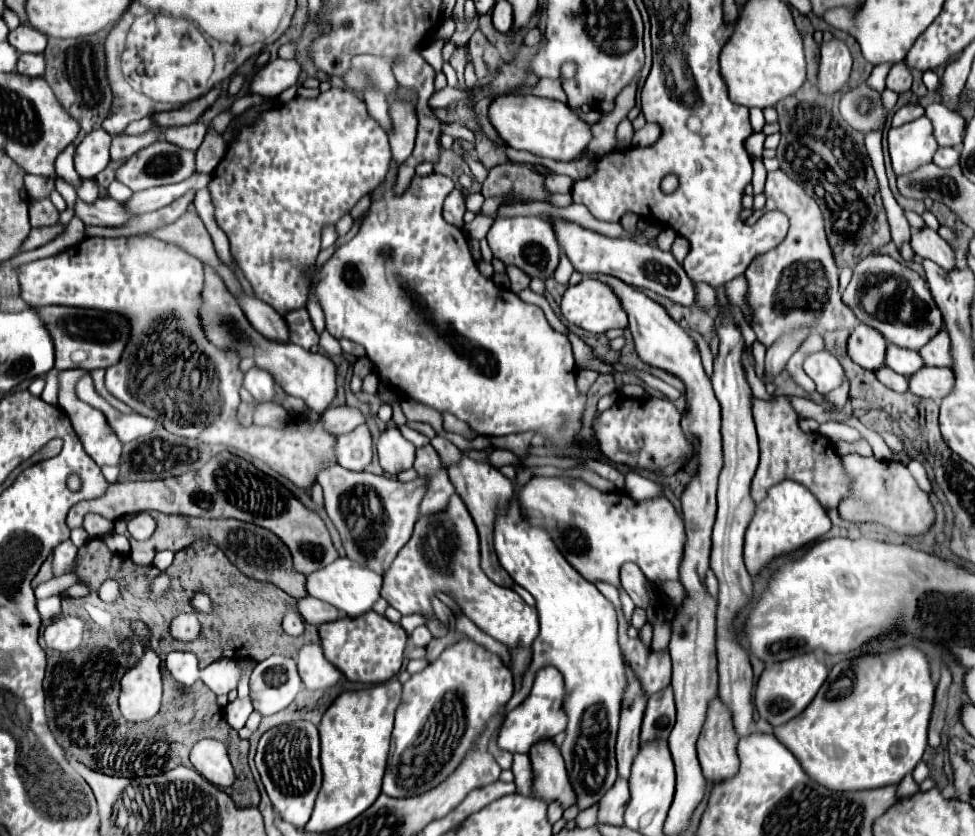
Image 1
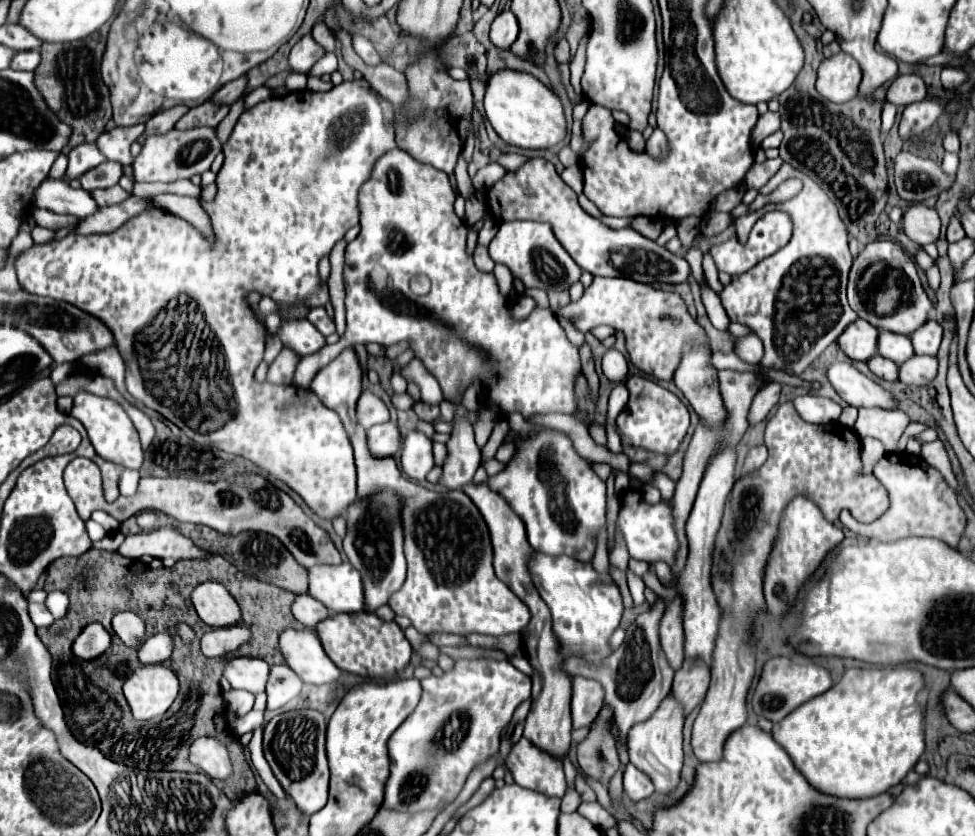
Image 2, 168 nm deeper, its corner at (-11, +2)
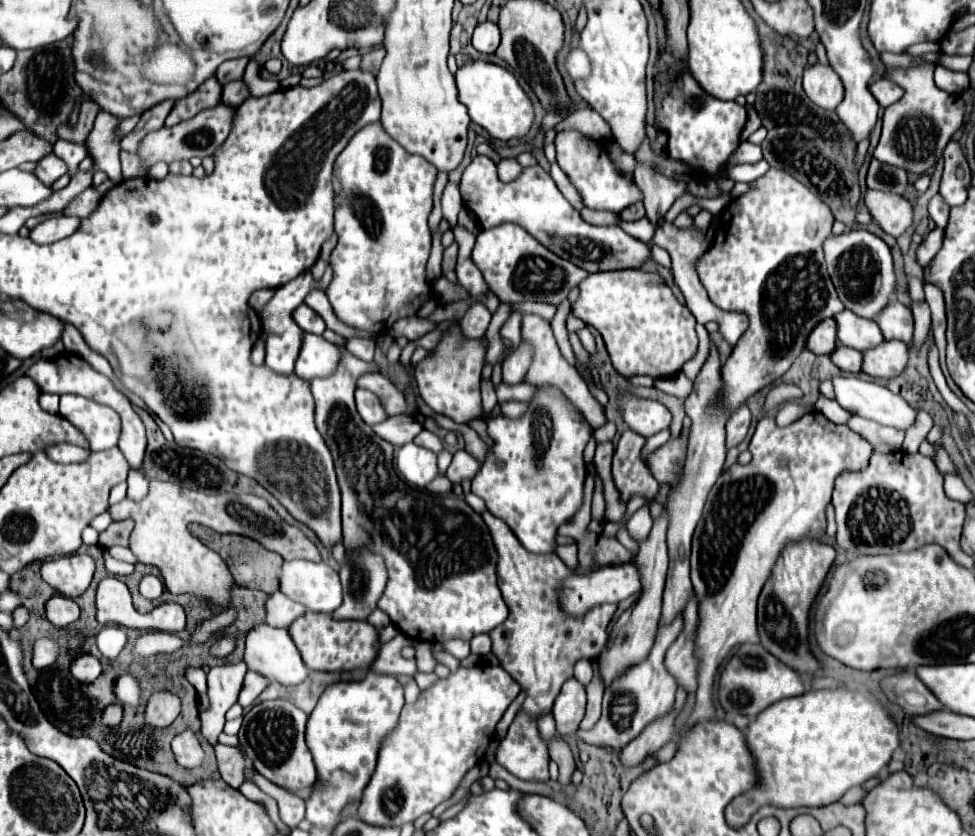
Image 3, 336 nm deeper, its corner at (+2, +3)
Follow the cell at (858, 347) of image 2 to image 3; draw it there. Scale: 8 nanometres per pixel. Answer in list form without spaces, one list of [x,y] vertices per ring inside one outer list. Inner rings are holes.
[[[825,318],[811,330],[811,334],[807,336],[805,348],[811,350],[813,354],[829,354],[835,348],[835,340],[837,340],[835,320]]]

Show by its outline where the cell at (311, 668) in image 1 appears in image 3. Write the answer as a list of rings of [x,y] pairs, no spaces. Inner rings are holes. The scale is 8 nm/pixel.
[[[259,624],[259,626],[249,630],[247,640],[245,640],[243,662],[247,664],[247,670],[257,672],[257,674],[261,674],[261,676],[265,676],[269,680],[275,680],[275,682],[283,684],[283,686],[299,684],[309,674],[309,668],[303,664],[301,654],[297,650],[297,646],[293,644],[289,632],[283,630],[283,628],[271,628],[267,624]]]

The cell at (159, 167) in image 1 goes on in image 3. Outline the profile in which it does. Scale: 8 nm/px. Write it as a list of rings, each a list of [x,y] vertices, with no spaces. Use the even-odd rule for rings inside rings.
[[[219,102],[217,106],[213,108],[205,108],[201,110],[195,118],[191,120],[185,120],[185,122],[179,122],[171,128],[161,128],[161,130],[155,130],[151,134],[145,136],[145,140],[141,142],[141,148],[139,148],[139,158],[141,158],[141,164],[145,168],[145,174],[147,176],[147,170],[163,160],[167,164],[171,164],[173,160],[189,160],[193,156],[199,156],[199,158],[205,158],[205,156],[211,156],[229,136],[231,128],[233,128],[233,118],[235,118],[235,112],[237,108],[233,106],[227,106],[223,102]]]

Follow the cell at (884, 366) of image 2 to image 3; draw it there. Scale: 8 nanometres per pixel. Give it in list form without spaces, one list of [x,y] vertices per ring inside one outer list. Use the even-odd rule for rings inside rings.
[[[837,344],[837,348],[829,354],[829,358],[843,372],[853,372],[853,374],[861,372],[861,352],[857,352],[855,348]]]

